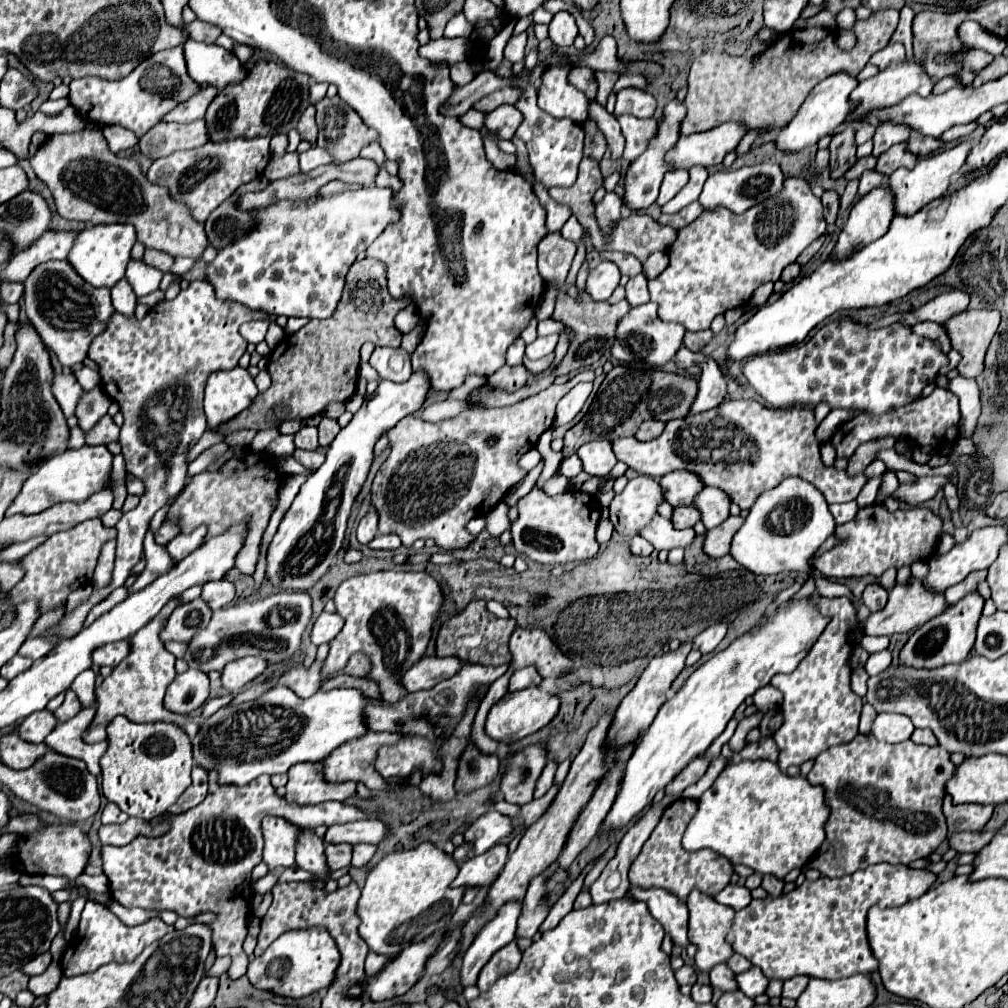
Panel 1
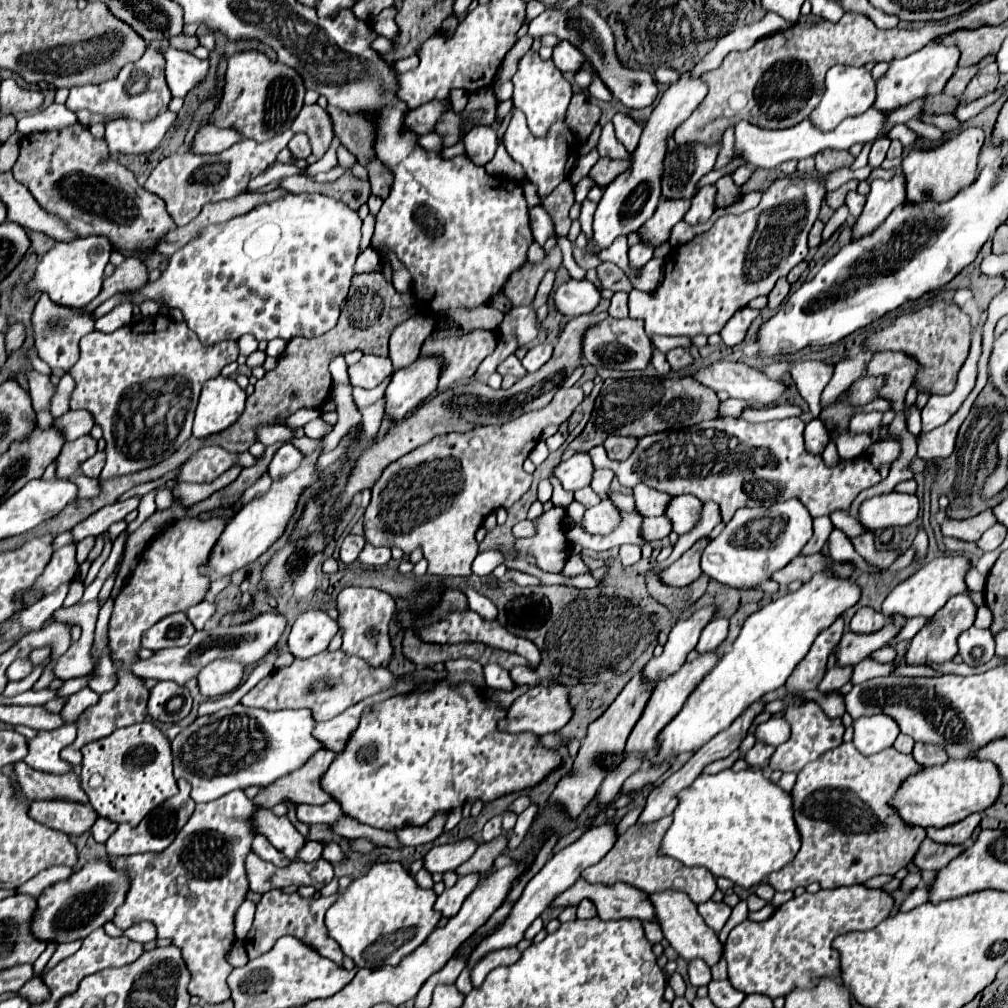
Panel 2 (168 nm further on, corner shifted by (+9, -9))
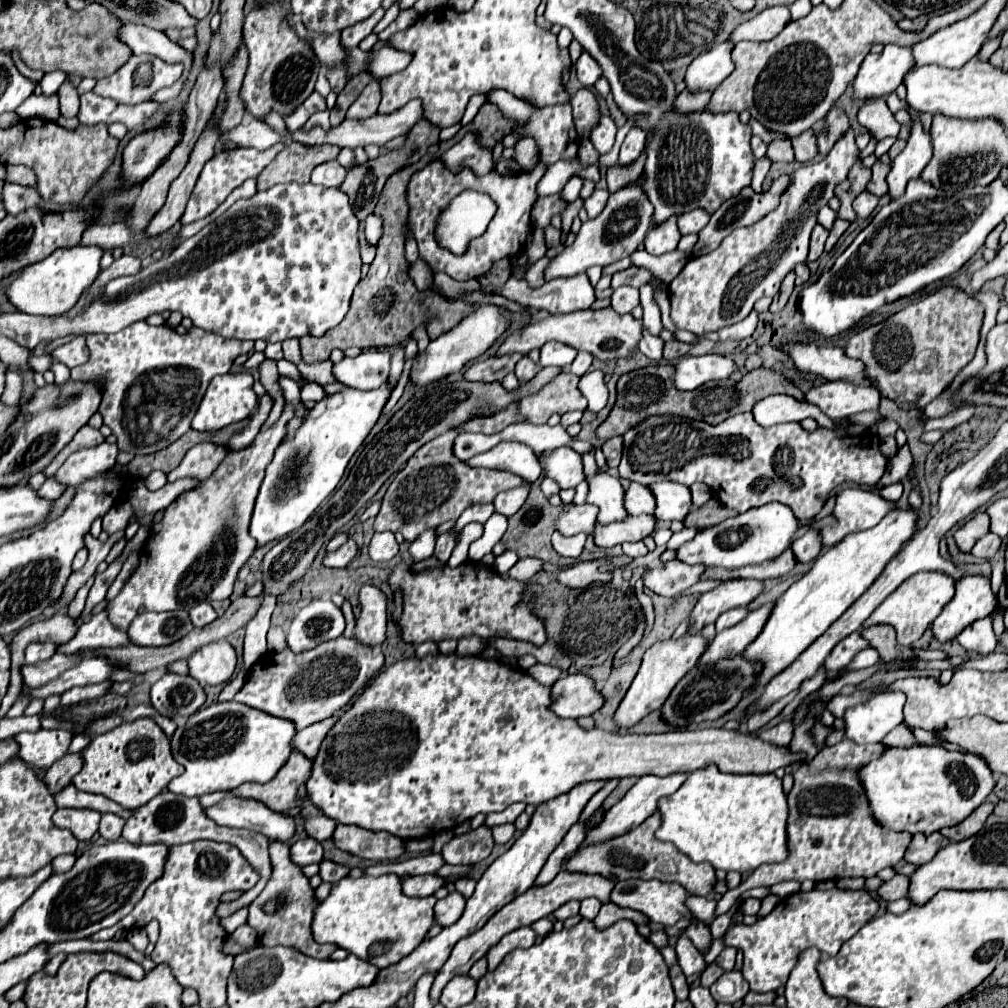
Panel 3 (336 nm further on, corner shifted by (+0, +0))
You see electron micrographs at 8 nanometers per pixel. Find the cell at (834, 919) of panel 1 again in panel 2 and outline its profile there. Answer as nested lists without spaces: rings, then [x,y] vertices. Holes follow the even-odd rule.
[[[852,885],[852,887],[840,887],[840,889],[820,889],[818,893],[802,893],[800,897],[792,897],[784,905],[780,905],[774,915],[762,923],[754,921],[742,921],[736,925],[726,941],[724,957],[728,961],[728,979],[734,989],[752,995],[766,995],[770,999],[784,997],[794,987],[812,987],[820,977],[832,975],[838,977],[840,969],[840,957],[836,957],[836,951],[832,949],[832,941],[838,935],[860,931],[860,929],[872,929],[882,919],[888,917],[892,911],[892,897],[884,893],[882,889],[866,889],[864,885]]]

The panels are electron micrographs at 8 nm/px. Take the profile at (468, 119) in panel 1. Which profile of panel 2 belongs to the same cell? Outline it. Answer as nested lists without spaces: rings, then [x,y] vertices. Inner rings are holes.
[[[428,133],[428,135],[422,135],[418,137],[420,139],[420,145],[428,151],[440,151],[440,137],[436,137],[436,133]]]

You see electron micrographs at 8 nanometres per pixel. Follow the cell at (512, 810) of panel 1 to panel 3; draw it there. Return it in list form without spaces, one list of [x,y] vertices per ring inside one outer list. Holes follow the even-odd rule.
[[[499,824],[499,826],[493,826],[491,830],[493,830],[495,842],[499,842],[499,844],[505,844],[515,834],[515,826],[513,824]]]

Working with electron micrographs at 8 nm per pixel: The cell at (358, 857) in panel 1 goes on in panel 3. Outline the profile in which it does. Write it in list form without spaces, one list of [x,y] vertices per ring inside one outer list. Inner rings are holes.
[[[309,816],[305,828],[307,828],[307,834],[309,836],[313,836],[319,842],[325,842],[325,840],[331,840],[333,838],[335,826],[337,826],[337,822],[331,820],[331,818],[327,818],[327,816],[319,816],[319,818]]]

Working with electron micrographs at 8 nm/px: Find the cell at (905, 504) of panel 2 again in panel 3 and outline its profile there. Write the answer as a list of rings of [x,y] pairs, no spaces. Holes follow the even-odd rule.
[[[843,488],[837,494],[837,504],[833,508],[833,516],[837,518],[837,526],[821,528],[825,550],[841,542],[847,534],[863,532],[881,522],[885,514],[895,508],[895,502],[885,500],[877,492],[869,492],[863,488]]]

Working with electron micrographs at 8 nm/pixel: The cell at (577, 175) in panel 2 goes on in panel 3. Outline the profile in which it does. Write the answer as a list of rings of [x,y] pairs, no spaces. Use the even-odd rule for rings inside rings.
[[[571,176],[571,180],[565,184],[565,188],[561,190],[561,196],[567,200],[567,202],[573,202],[579,198],[579,192],[581,192],[581,186],[583,186],[583,180],[577,178],[577,176]]]

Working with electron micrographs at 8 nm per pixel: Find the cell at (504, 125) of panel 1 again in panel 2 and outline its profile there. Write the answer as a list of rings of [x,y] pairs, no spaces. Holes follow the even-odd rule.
[[[474,127],[464,139],[464,155],[470,157],[476,165],[486,165],[492,161],[498,141],[496,141],[496,131],[492,127]]]

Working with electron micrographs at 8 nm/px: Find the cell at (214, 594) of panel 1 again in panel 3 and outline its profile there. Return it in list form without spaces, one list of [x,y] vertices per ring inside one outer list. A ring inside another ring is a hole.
[[[201,602],[201,604],[197,604],[195,608],[191,608],[189,616],[191,616],[191,622],[193,622],[197,628],[201,628],[201,626],[211,624],[211,622],[217,618],[217,612],[213,610],[213,606],[211,606],[209,602]]]

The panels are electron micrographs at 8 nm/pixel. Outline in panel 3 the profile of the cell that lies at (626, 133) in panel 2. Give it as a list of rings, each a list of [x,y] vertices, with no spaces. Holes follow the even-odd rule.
[[[633,126],[627,132],[627,136],[625,136],[623,144],[621,144],[621,154],[619,154],[619,162],[617,164],[627,166],[627,164],[635,162],[639,158],[639,154],[641,154],[643,146],[645,146],[645,136],[647,136],[647,132],[643,128]]]

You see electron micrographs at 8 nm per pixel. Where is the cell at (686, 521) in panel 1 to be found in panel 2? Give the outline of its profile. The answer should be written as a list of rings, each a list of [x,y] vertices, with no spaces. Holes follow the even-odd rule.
[[[652,517],[652,519],[644,519],[640,525],[640,535],[646,541],[654,541],[654,539],[664,539],[668,537],[668,533],[672,531],[672,527],[668,525],[668,517]]]

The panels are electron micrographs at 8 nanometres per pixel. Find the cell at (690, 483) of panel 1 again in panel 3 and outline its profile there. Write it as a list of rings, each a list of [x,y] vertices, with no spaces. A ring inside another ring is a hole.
[[[631,482],[625,494],[625,508],[631,516],[651,514],[655,508],[655,502],[653,502],[653,492],[649,492],[649,486]]]

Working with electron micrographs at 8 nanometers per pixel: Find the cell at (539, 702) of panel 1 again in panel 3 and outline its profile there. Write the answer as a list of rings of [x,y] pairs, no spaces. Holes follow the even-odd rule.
[[[567,674],[551,686],[551,710],[559,718],[591,716],[603,706],[603,696],[585,674]]]

